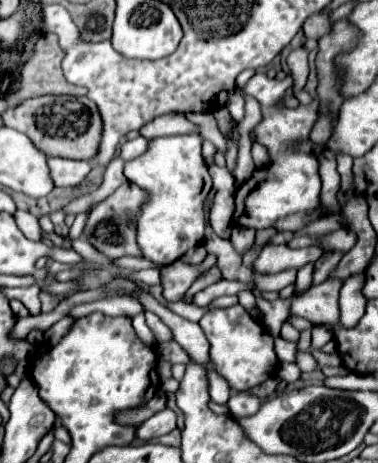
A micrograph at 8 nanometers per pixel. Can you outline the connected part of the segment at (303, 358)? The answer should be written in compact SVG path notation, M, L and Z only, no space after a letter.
M298 350L296 354L296 364L300 366L300 370L314 370L316 366L318 366L318 362L314 360L314 356L312 354L308 354L308 352L302 352L302 350Z

